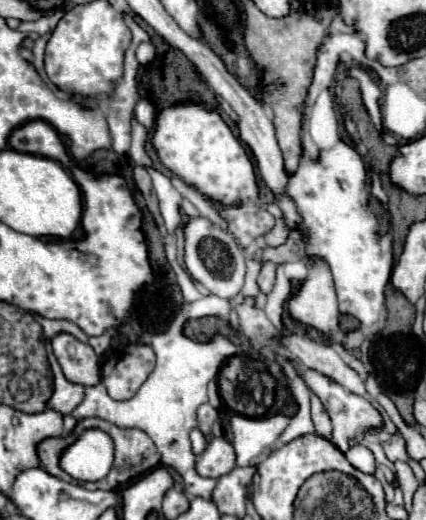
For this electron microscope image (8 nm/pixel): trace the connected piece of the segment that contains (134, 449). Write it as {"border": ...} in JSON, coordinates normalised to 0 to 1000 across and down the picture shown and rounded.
{"border":[[[286,825],[286,871],[268,848],[268,890],[249,921],[230,929],[188,929],[202,940],[244,940],[263,944],[305,925],[319,925],[329,913],[376,894],[376,871],[352,840],[324,825]]]}

